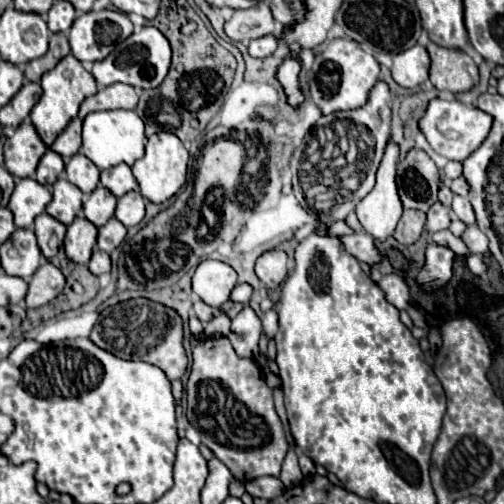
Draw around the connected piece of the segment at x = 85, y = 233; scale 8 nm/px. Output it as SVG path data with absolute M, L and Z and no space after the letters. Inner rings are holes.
M78 214L66 230L66 240L64 240L66 256L76 264L88 264L92 248L96 246L96 238L98 238L98 228L86 216Z

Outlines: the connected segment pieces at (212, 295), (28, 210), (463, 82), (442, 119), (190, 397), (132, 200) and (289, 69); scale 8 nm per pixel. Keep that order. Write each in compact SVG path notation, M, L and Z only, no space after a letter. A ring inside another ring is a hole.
M204 260L192 276L192 290L212 308L222 306L236 286L236 272L218 260Z
M32 178L18 180L8 204L14 214L14 224L18 228L32 228L34 218L44 212L50 200L52 200L52 194L46 186L38 184Z
M434 42L426 46L432 66L430 66L430 82L434 88L458 94L468 92L478 84L478 66L474 60L462 50L448 50Z
M434 98L428 102L424 116L418 120L418 126L436 154L440 154L448 160L464 162L486 140L490 126L492 126L492 116L488 116L486 112L482 112L474 106L466 106L466 104L458 102L456 98L448 98L448 100Z
M226 336L202 338L200 344L192 348L192 368L186 382L186 418L198 430L202 444L214 452L214 456L232 472L238 482L280 474L280 464L288 450L288 440L284 424L274 410L272 390L268 388L258 362L252 358L240 358Z
M126 192L118 198L116 204L116 218L126 226L136 226L144 218L144 198L140 192Z
M286 56L276 70L276 78L278 78L280 86L284 88L286 102L294 108L298 108L304 102L304 94L300 90L300 82L298 82L300 70L302 70L302 64L300 64L298 56Z

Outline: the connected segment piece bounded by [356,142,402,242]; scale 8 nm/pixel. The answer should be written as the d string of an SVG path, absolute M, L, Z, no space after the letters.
M390 142L376 172L374 188L356 206L356 216L362 228L378 242L384 242L394 234L402 216L402 202L396 188L396 164L398 146Z

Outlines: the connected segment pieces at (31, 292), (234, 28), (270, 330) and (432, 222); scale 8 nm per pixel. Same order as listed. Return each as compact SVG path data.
M44 262L28 282L24 302L28 308L38 308L52 302L64 288L64 274L52 262Z
M256 4L248 10L236 10L232 20L224 26L226 34L232 40L252 40L274 32L274 18L266 4Z
M268 310L262 318L262 326L264 326L264 332L268 334L268 338L274 338L276 330L278 330L278 312L276 310Z
M436 202L428 212L426 212L426 230L428 232L438 232L438 230L444 230L448 228L450 224L450 218L448 218L448 210Z

